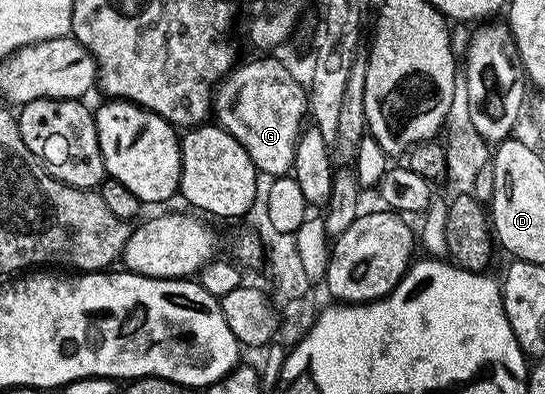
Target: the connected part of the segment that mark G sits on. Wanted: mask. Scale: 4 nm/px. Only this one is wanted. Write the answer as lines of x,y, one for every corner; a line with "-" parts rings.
259,58
263,59
253,60
243,72
242,70
238,72
239,88
235,91
235,104
224,113
221,123
225,130
243,146
245,153
249,153
256,171
267,177
287,177
292,174
295,165
295,146
305,130
303,118
307,115
308,92
293,79
282,58

